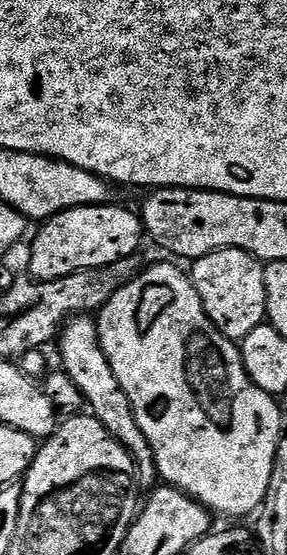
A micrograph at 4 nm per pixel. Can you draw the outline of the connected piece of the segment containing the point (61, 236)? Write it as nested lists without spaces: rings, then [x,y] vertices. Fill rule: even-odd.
[[[99,203],[96,207],[73,207],[61,211],[58,215],[45,220],[30,247],[29,278],[37,279],[40,283],[51,283],[57,279],[68,277],[77,271],[87,271],[97,267],[107,267],[116,261],[124,261],[128,257],[138,255],[142,239],[144,243],[144,228],[142,216],[137,210],[129,211],[126,207],[114,207],[110,203]]]

